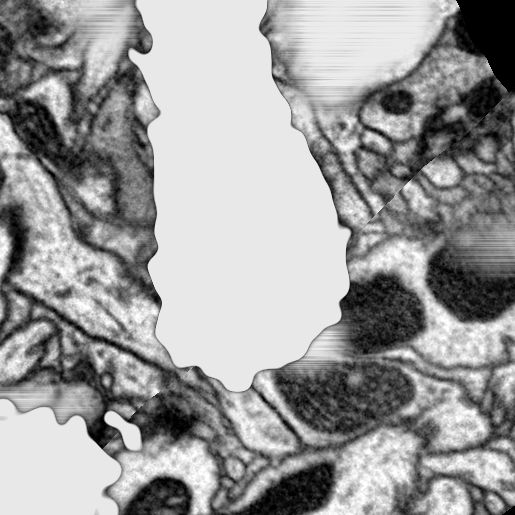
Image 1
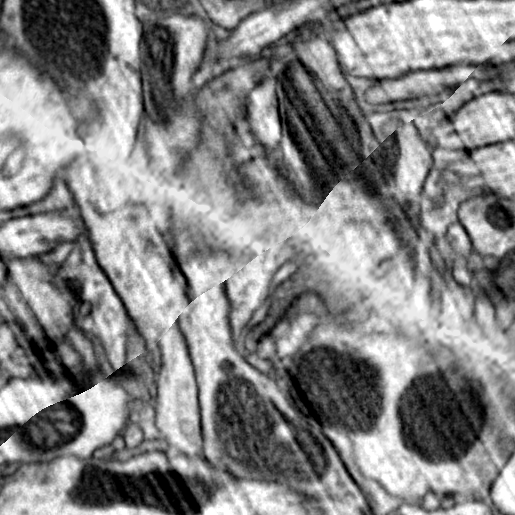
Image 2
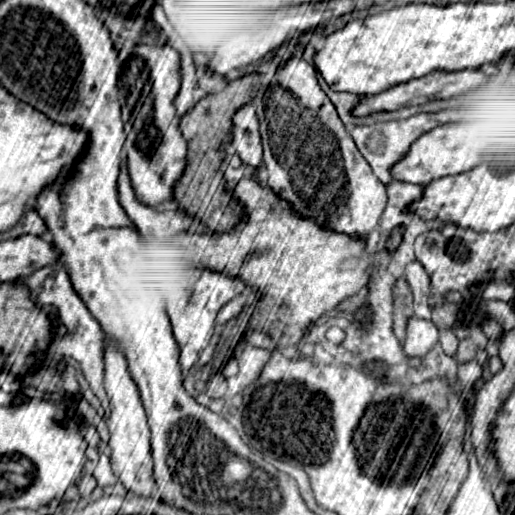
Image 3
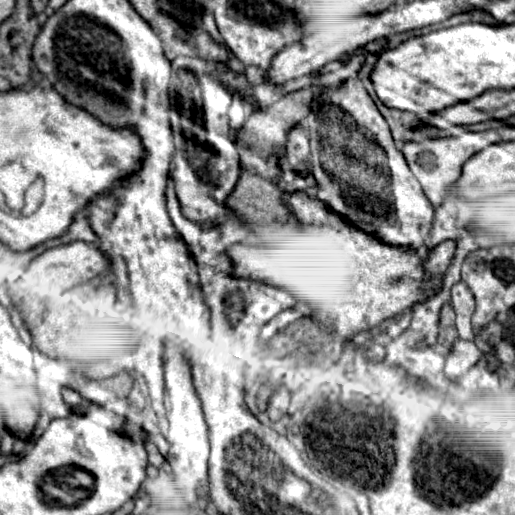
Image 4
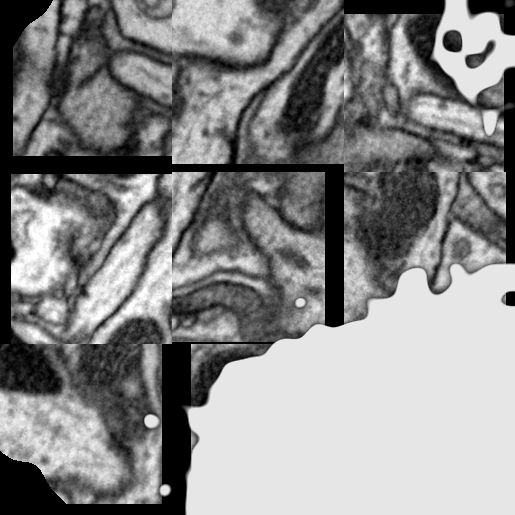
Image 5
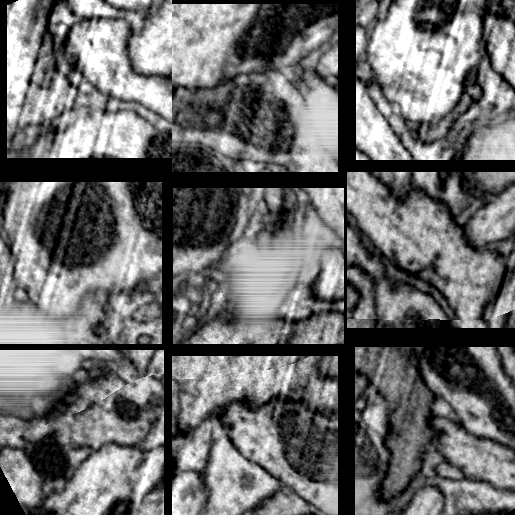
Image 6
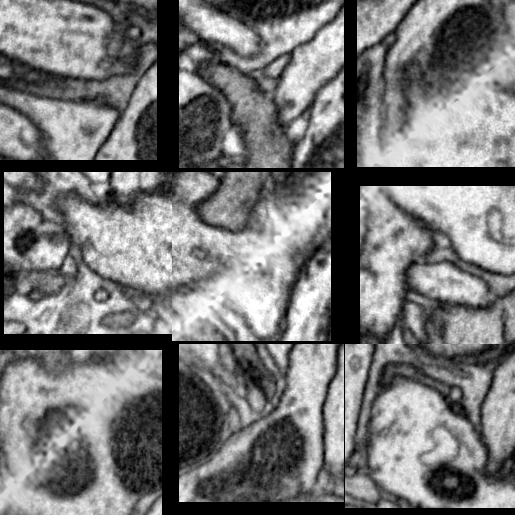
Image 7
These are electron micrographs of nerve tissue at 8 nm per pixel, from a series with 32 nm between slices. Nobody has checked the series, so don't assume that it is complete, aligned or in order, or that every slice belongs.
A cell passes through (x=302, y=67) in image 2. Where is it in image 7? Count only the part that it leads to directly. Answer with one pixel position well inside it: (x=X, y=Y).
(x=185, y=128)

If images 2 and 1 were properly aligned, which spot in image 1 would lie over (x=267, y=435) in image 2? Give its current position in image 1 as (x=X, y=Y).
(x=343, y=390)

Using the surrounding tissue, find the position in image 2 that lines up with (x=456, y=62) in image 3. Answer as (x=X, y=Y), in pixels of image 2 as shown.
(x=479, y=53)

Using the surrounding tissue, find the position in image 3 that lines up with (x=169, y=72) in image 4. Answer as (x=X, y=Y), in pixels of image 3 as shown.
(x=117, y=61)

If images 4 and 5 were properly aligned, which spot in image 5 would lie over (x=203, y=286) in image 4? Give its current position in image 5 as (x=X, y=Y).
(x=201, y=200)

